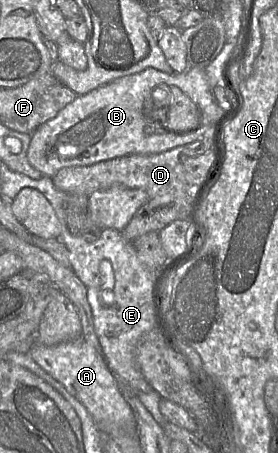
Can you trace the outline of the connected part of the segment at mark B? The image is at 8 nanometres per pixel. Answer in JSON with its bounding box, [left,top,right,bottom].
[27,67,223,177]

